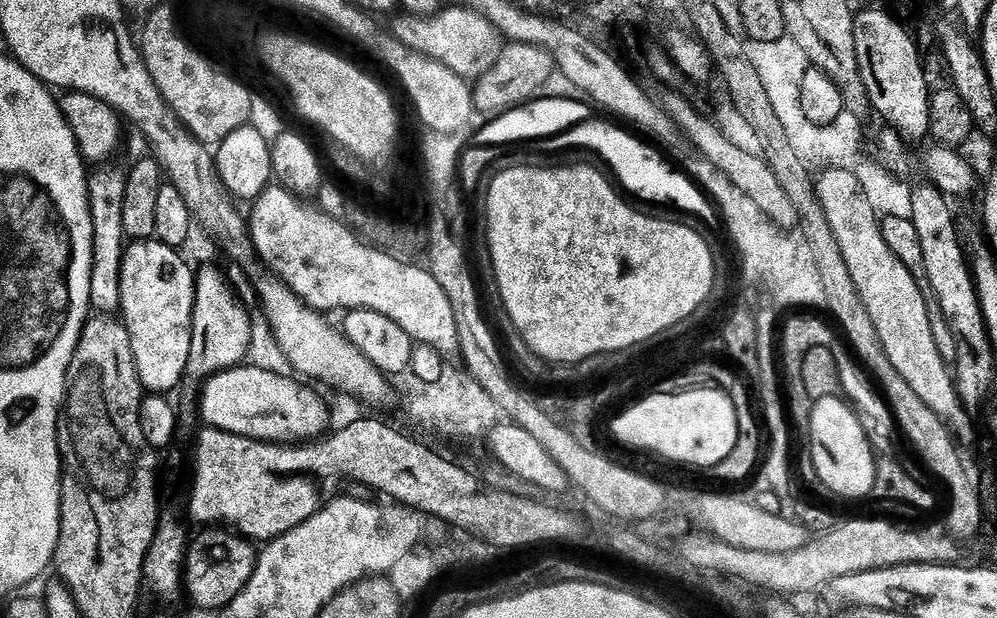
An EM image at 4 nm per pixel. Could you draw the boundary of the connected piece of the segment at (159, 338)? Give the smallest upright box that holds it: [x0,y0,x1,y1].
[118,238,196,394]

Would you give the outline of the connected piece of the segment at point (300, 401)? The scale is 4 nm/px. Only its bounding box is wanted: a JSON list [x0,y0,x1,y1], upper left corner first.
[200,366,320,442]

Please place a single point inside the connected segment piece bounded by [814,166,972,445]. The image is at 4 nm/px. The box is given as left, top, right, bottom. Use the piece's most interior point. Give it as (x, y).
(891, 295)

